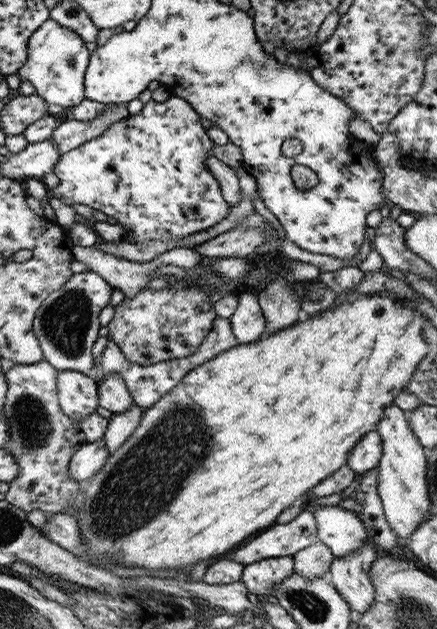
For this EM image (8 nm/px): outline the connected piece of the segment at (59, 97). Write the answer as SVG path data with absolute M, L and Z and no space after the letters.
M47 19L39 25L27 41L27 58L16 70L19 80L27 80L35 92L48 104L58 104L67 109L81 102L83 98L83 75L89 60L85 42L69 28Z

